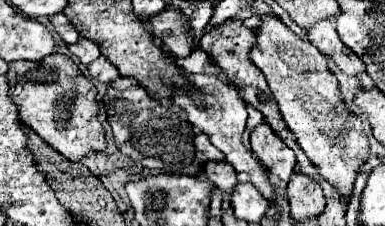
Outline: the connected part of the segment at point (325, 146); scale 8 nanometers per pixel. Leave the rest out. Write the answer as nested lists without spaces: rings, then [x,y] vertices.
[[[261,16],[257,44],[249,56],[265,74],[281,116],[287,128],[295,134],[297,144],[317,172],[337,190],[339,202],[347,210],[353,202],[355,176],[369,158],[369,142],[361,118],[345,108],[341,88],[335,74],[327,68],[325,54],[321,54],[309,40],[301,40],[277,16]]]

